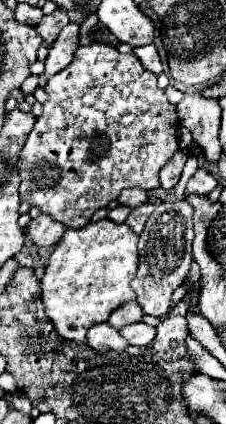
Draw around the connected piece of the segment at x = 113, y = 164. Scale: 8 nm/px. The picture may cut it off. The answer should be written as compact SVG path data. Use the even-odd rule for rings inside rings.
M95 42L91 46L79 46L75 56L73 56L73 62L65 70L51 76L43 90L47 92L47 102L43 104L43 114L37 118L33 130L29 132L27 142L21 150L21 158L17 162L17 170L19 170L19 176L21 176L21 188L19 188L21 202L29 202L31 206L39 208L43 214L51 216L53 220L61 222L67 228L83 228L91 220L93 212L99 210L99 208L105 208L111 200L117 200L121 190L125 190L125 188L145 188L145 190L159 188L161 168L179 150L179 140L177 140L179 118L177 118L175 106L169 104L165 92L157 86L157 76L153 72L145 70L135 54L121 54L121 52L117 52L115 46L105 44L105 42Z

